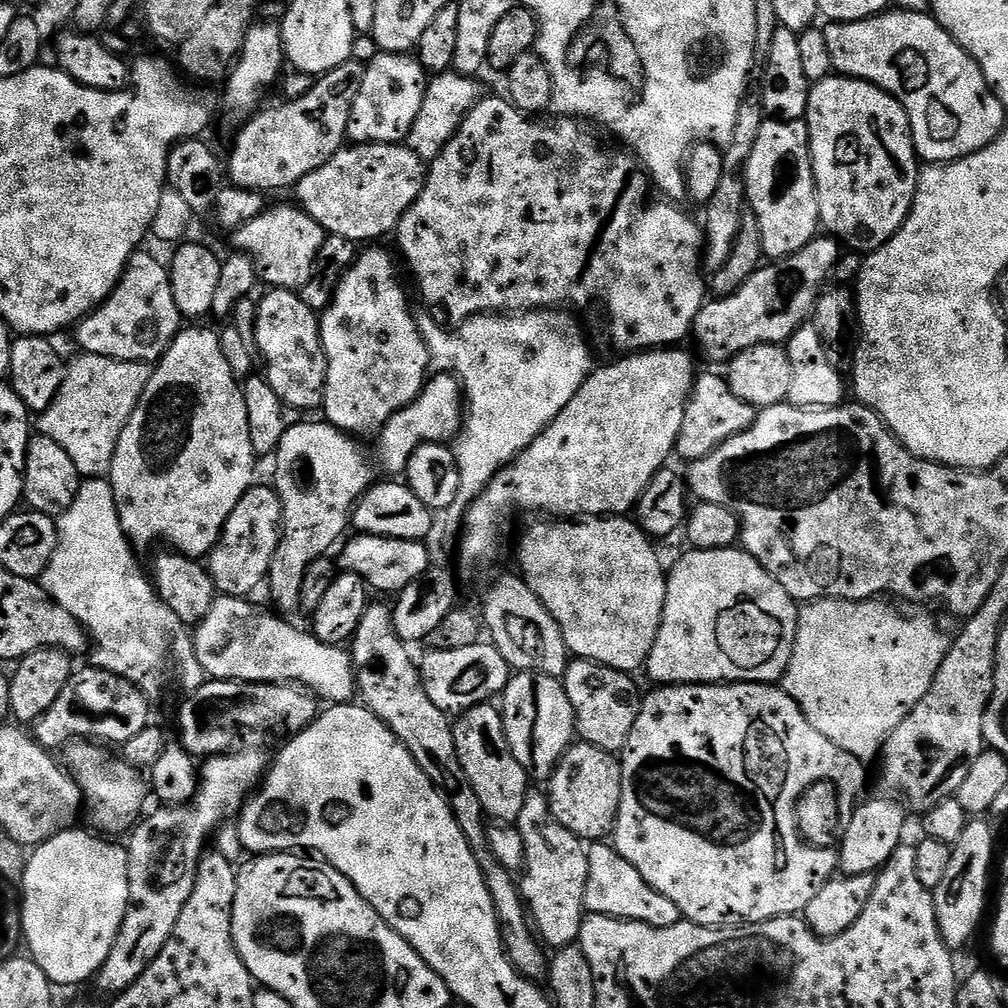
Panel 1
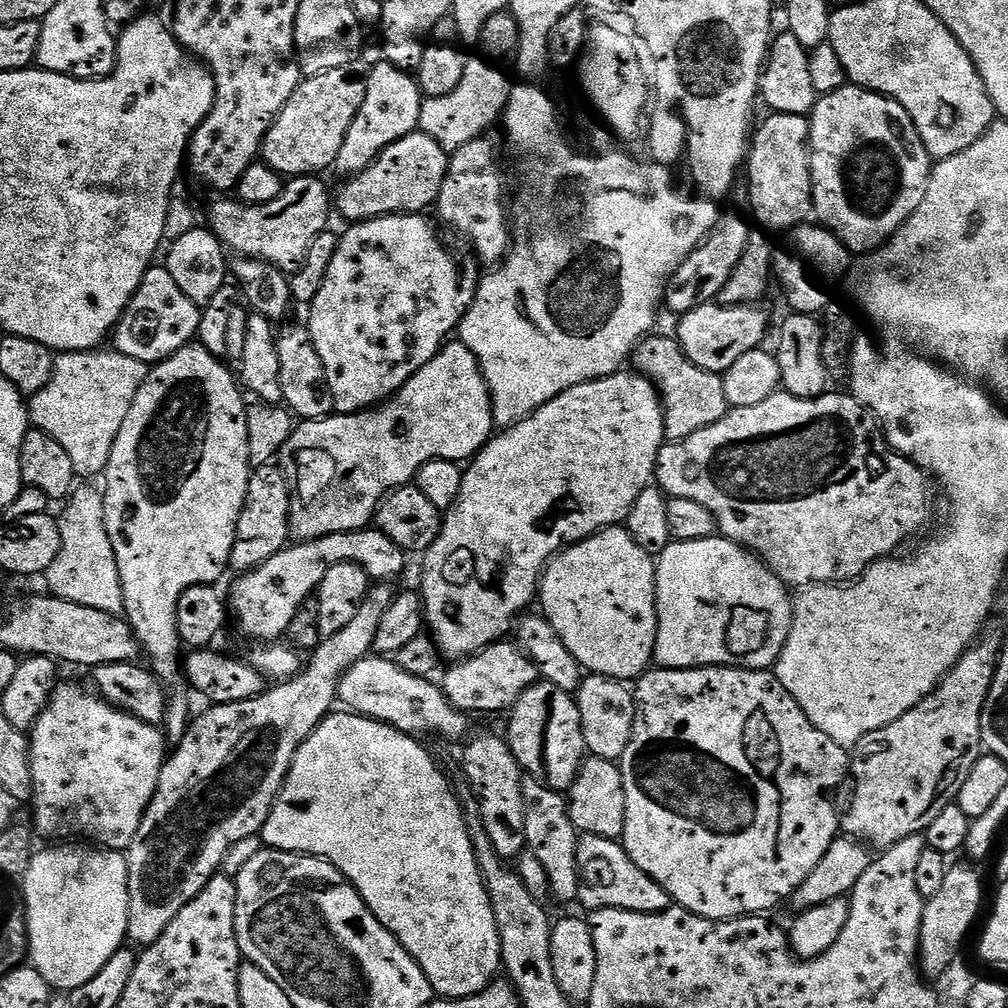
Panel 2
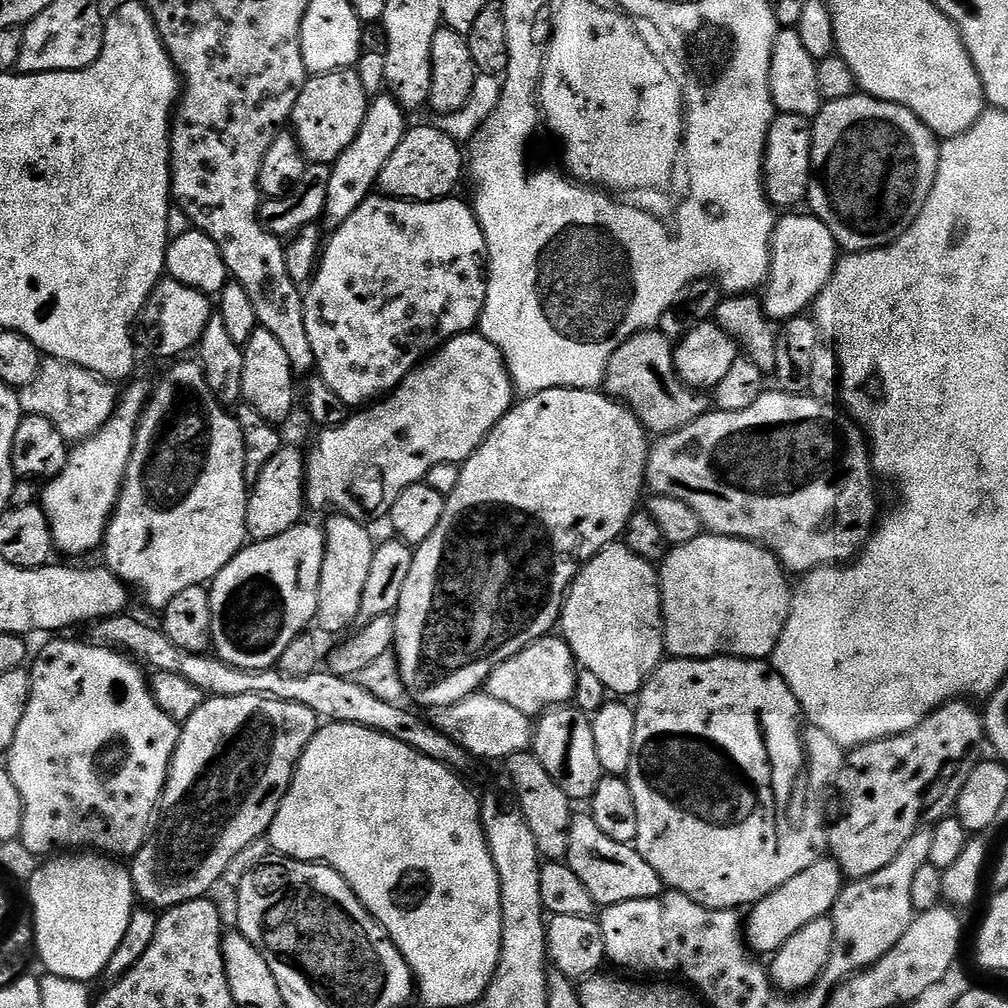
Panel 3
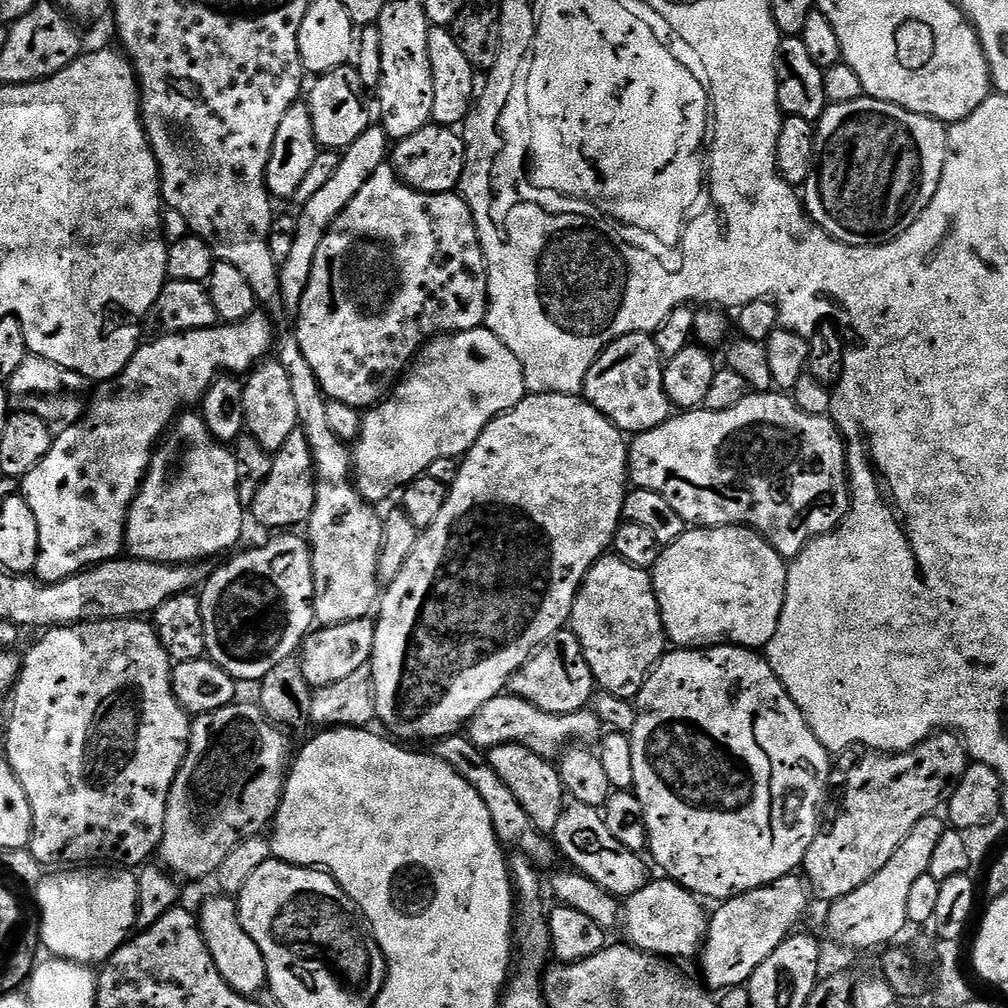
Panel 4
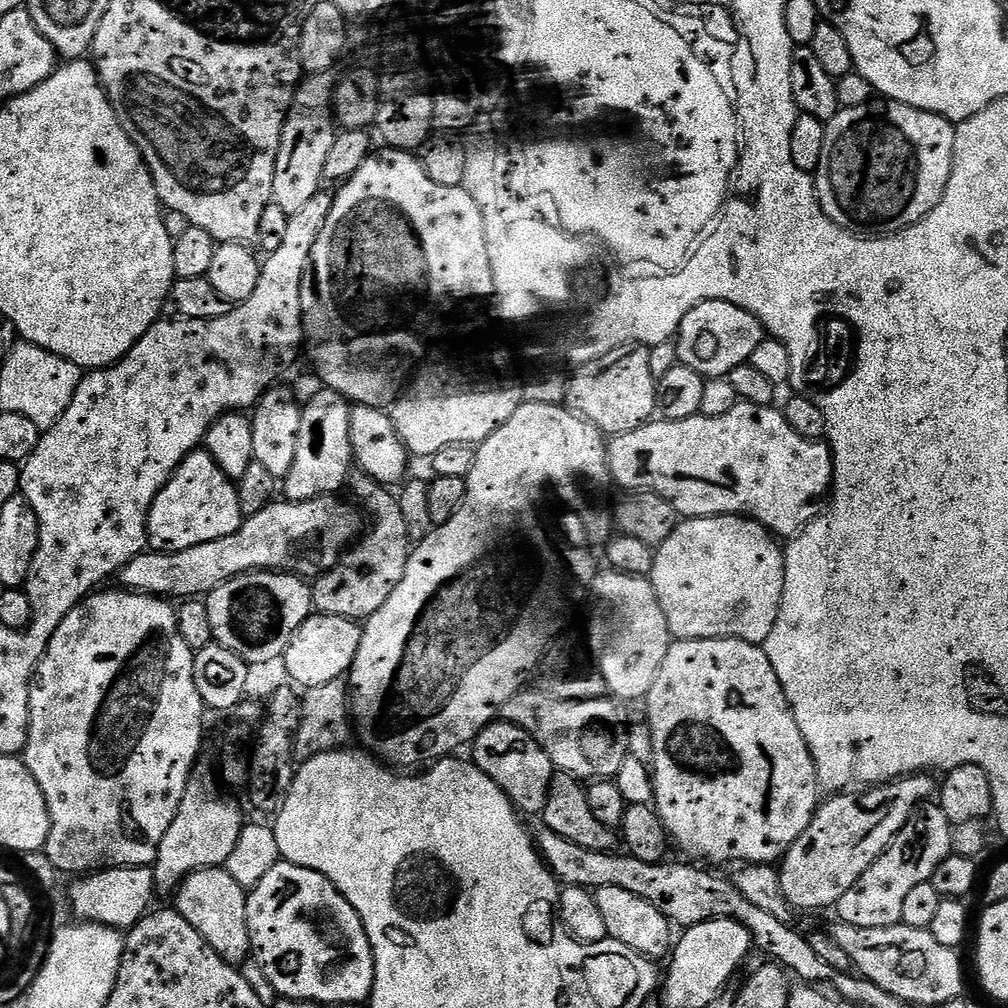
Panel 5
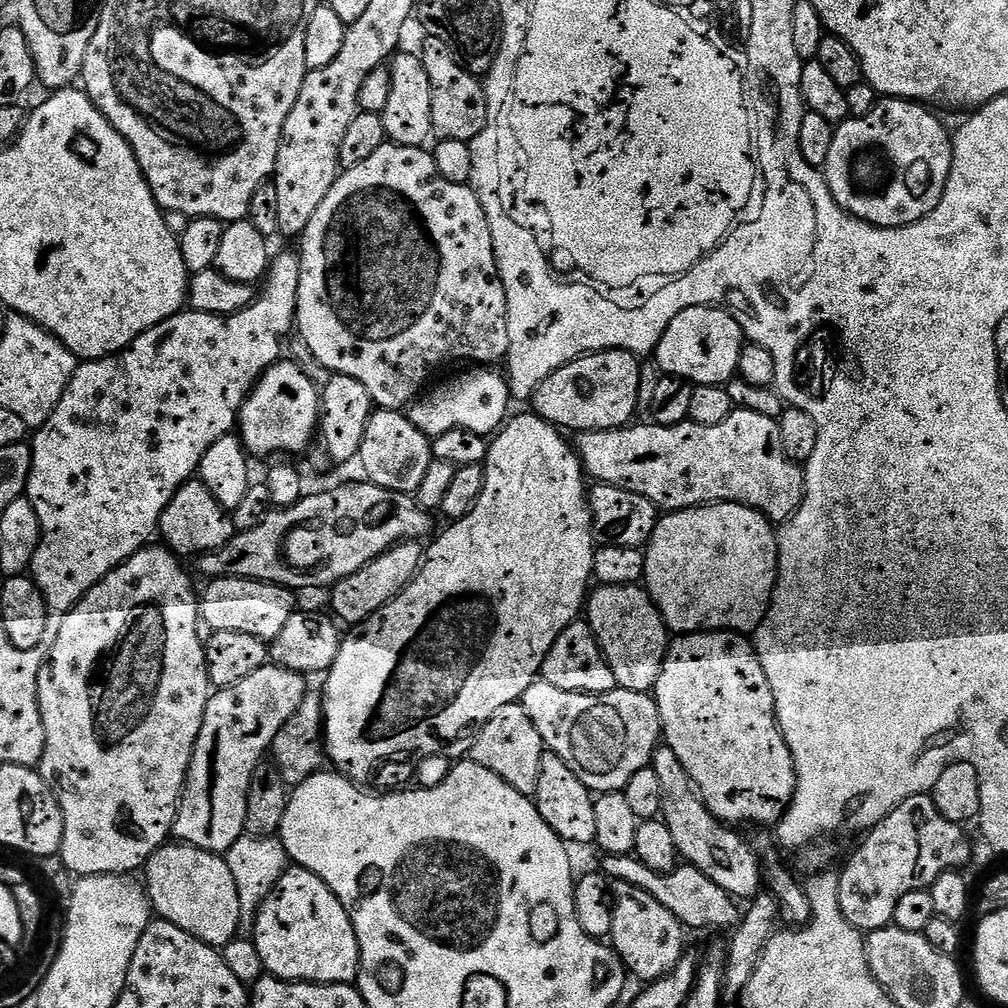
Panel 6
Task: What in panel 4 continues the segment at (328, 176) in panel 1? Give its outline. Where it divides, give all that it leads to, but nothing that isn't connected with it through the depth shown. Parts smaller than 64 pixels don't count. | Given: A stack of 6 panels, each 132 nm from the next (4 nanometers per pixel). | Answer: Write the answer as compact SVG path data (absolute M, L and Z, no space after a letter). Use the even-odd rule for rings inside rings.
M433 122L418 130L418 134L410 134L410 138L395 141L390 152L390 163L396 169L397 176L414 190L426 194L456 192L468 164L465 137L456 132L459 131L455 127Z

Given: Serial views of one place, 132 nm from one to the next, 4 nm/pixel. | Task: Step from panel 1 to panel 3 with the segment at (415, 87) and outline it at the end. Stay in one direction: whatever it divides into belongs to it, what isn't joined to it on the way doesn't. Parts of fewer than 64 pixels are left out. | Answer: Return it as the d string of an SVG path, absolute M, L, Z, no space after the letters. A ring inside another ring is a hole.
M381 94L368 105L368 113L362 122L362 130L358 130L358 138L346 146L346 150L331 165L330 190L326 190L326 206L322 217L323 223L329 224L329 229L339 228L362 202L373 195L377 187L382 166L386 166L390 154L398 150L398 142L402 142L406 131L404 124L405 109L400 107L398 101L391 94Z

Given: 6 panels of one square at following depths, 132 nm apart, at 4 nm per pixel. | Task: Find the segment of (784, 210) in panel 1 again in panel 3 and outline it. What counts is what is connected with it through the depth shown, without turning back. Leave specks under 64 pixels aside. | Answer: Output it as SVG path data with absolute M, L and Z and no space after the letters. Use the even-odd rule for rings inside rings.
M798 114L777 115L772 121L768 140L764 144L764 193L777 209L792 210L799 200L801 203L807 197L810 181L812 181L812 120Z

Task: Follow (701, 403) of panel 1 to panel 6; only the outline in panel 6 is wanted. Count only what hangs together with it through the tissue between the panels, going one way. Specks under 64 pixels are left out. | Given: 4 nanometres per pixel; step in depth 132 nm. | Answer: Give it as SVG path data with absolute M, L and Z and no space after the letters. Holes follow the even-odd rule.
M612 348L609 352L594 352L581 356L579 360L562 366L550 378L546 378L534 393L535 415L561 430L572 434L597 432L611 428L623 428L633 423L632 415L638 412L638 392L640 390L640 370L642 364L635 352L623 352L621 348Z

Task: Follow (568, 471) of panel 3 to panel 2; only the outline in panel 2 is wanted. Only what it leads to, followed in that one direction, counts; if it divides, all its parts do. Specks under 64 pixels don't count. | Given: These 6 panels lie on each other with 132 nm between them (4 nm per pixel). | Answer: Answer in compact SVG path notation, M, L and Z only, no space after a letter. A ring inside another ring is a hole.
M621 370L615 372L613 376L574 386L558 394L550 402L546 402L525 420L519 420L518 423L503 429L499 434L493 435L467 465L462 478L462 490L458 490L458 498L454 506L450 506L443 513L438 538L428 551L423 553L426 570L420 583L419 593L424 598L426 628L432 639L436 641L441 657L448 662L474 656L492 644L501 643L507 637L504 635L507 632L509 635L513 631L514 625L521 619L522 614L531 609L528 608L531 604L533 607L540 591L540 577L543 576L544 569L548 567L549 560L557 552L568 548L571 544L577 544L580 540L590 538L603 528L614 528L627 521L630 510L634 510L634 502L638 502L638 494L642 494L642 490L646 490L653 483L658 454L666 443L664 407L660 403L660 395L645 376L632 370Z

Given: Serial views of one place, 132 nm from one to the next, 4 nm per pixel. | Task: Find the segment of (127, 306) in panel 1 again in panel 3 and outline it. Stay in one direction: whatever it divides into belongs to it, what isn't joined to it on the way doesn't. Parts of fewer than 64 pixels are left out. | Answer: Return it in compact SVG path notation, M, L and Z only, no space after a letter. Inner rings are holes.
M161 278L158 283L154 286L154 290L150 294L150 298L146 302L146 306L144 307L143 313L138 321L138 332L144 335L144 344L149 348L150 351L153 352L156 356L176 356L172 358L180 358L183 352L188 352L197 347L199 345L200 339L202 338L202 330L206 330L206 322L210 322L210 318L214 315L214 304L211 299L207 296L203 296L201 292L198 290L194 290L190 286L182 286L182 282L178 282L177 280L173 280L171 278Z

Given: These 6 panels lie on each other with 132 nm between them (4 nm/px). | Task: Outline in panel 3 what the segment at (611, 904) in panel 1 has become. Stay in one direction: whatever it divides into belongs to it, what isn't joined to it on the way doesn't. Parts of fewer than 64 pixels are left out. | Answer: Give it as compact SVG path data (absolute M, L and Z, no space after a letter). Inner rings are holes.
M573 815L572 825L568 828L568 855L566 863L578 874L582 886L590 890L590 898L594 898L597 906L621 904L642 898L654 898L665 891L663 878L642 858L635 847L622 842L614 842L614 838L606 838L602 830L592 820L591 815Z

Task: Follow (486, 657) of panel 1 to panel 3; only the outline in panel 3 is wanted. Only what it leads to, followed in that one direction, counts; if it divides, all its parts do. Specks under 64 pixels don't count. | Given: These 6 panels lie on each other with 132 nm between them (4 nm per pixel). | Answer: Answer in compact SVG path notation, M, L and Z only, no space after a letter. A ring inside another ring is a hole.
M549 634L530 642L526 650L518 650L518 654L494 666L494 670L488 675L486 690L491 696L498 698L498 702L506 702L506 706L522 710L522 714L529 718L539 718L559 704L572 704L576 699L577 682L576 655L563 636Z

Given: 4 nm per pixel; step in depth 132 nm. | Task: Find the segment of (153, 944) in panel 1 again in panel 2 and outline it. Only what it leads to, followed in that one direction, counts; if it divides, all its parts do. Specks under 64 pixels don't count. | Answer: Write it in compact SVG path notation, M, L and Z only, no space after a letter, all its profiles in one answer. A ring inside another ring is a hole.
M376 582L369 587L366 598L362 602L362 606L358 606L358 614L354 614L354 619L347 626L338 630L338 634L330 634L321 639L317 648L311 649L310 656L312 658L301 667L300 671L292 677L291 680L276 682L271 685L260 696L250 698L246 702L230 702L229 704L212 704L204 713L197 715L191 721L186 730L186 734L181 738L179 744L171 749L170 755L165 759L162 766L162 774L159 788L156 789L156 797L150 802L148 813L142 818L142 826L138 826L138 834L134 834L134 842L126 850L128 857L128 934L127 939L136 946L147 946L158 942L158 938L162 938L162 934L166 930L166 926L170 926L170 922L174 922L174 914L178 914L178 910L182 910L182 906L189 904L197 894L202 890L202 886L206 886L206 882L210 882L212 876L217 875L224 867L224 859L227 852L235 843L241 842L242 839L250 838L251 836L260 836L264 830L264 823L270 814L270 810L274 806L276 797L280 795L280 791L284 788L284 779L288 777L290 766L294 762L294 758L298 754L298 750L310 738L310 734L318 727L321 722L328 717L333 711L334 705L338 700L340 690L340 679L346 674L346 670L350 670L350 666L354 666L360 660L366 659L372 652L374 646L374 634L378 634L378 626L382 623L382 618L386 615L386 610L390 610L390 606L398 595L397 589L392 589L393 585L388 582Z

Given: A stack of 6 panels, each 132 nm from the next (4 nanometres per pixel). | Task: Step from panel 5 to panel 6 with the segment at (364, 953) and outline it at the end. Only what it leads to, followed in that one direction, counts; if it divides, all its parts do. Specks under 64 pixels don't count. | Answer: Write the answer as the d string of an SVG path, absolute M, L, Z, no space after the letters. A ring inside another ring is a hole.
M299 866L287 869L254 919L254 941L264 972L302 984L352 984L360 974L354 926L326 882Z

